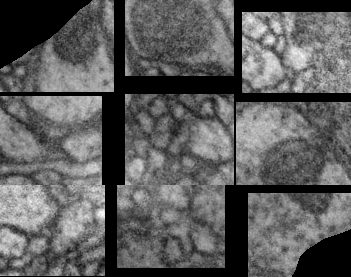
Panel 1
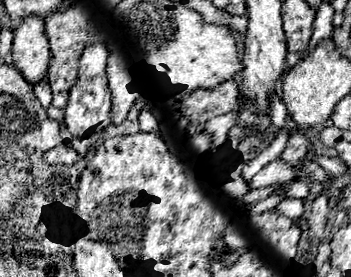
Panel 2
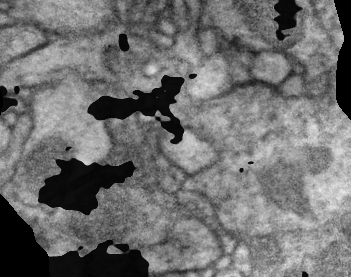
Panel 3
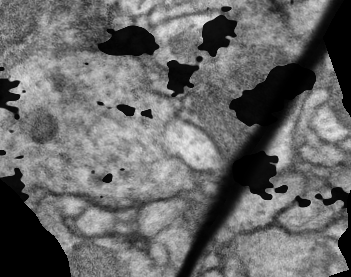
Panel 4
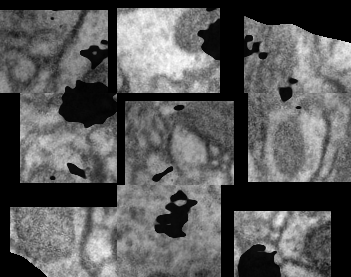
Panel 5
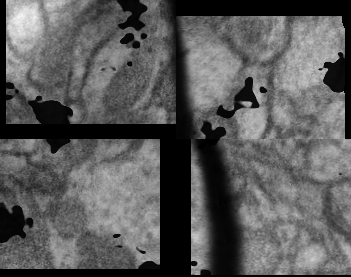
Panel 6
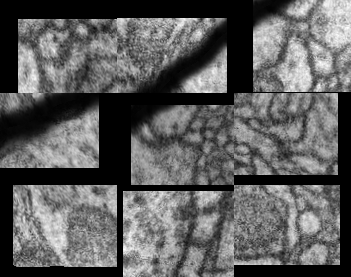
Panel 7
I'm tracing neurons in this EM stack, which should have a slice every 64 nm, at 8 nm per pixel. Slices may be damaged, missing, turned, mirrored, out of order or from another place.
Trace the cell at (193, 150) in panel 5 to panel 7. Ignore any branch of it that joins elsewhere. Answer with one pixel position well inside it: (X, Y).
(170, 117)

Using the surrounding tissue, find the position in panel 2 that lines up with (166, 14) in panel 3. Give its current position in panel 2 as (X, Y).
(286, 173)

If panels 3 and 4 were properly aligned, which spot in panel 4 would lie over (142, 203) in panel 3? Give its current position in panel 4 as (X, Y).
(219, 82)

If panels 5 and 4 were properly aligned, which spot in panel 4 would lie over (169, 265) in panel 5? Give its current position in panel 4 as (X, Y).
(66, 120)

